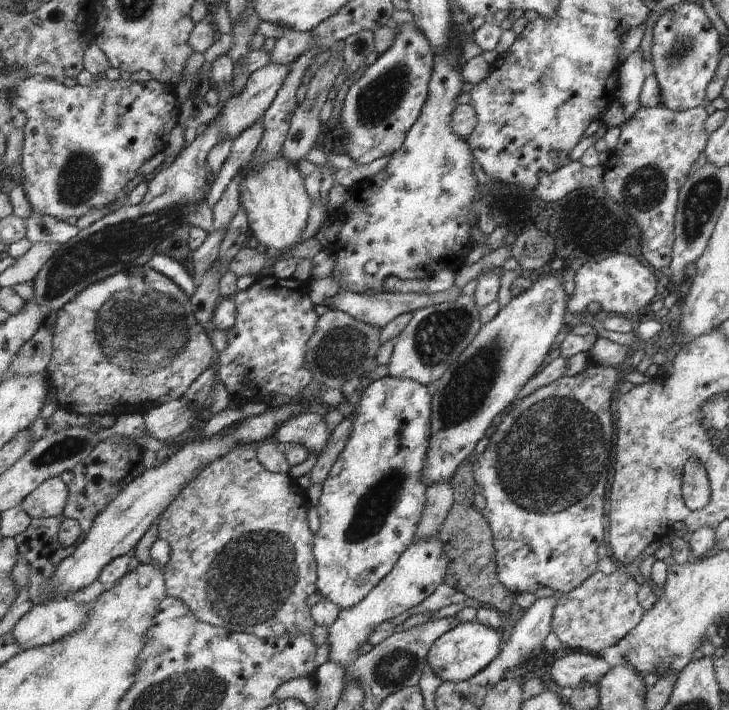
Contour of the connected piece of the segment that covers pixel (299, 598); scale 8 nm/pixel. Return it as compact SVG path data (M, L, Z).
M239 443L224 457L213 461L206 466L195 481L187 485L179 497L169 505L169 508L160 516L158 523L158 538L169 541L172 545L172 562L165 567L164 575L169 597L184 600L189 608L203 621L210 625L233 630L233 632L249 632L257 634L259 638L270 639L285 637L288 633L311 633L317 628L316 620L312 615L312 607L307 598L318 592L318 562L314 554L315 533L309 524L309 504L305 489L287 473L274 473L267 470L258 458L258 449L253 444Z

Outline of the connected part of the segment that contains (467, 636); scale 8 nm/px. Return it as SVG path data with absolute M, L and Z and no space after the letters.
M478 620L461 623L458 627L438 638L428 654L428 664L432 667L430 672L440 679L451 682L471 680L483 672L503 650L501 632L493 630Z

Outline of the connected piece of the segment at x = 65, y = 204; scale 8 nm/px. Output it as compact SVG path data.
M33 75L27 79L20 80L15 84L13 90L14 96L13 102L19 110L25 112L28 122L24 129L24 151L22 156L21 166L23 167L23 173L25 175L23 180L24 190L26 198L31 204L31 209L36 213L42 215L51 215L52 217L58 218L60 221L69 220L71 216L78 218L89 214L91 208L107 208L113 205L113 210L120 209L122 206L129 204L128 193L125 191L125 186L129 184L129 180L133 180L137 174L139 174L139 168L143 166L143 162L151 160L153 156L157 156L159 152L163 152L169 144L169 137L171 131L179 122L179 108L181 108L181 101L175 95L175 86L162 83L152 79L145 83L137 83L127 80L107 80L105 78L97 78L94 82L86 87L81 85L75 85L74 87L67 87L56 81L55 79L48 79L42 75Z

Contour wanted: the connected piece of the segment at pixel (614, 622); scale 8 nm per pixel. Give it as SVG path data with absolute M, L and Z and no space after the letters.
M619 566L608 575L597 571L581 585L557 598L550 620L551 631L561 644L575 651L585 650L585 652L597 654L602 648L619 642L639 622L644 610L635 598L638 588L639 585L625 571L619 569Z

